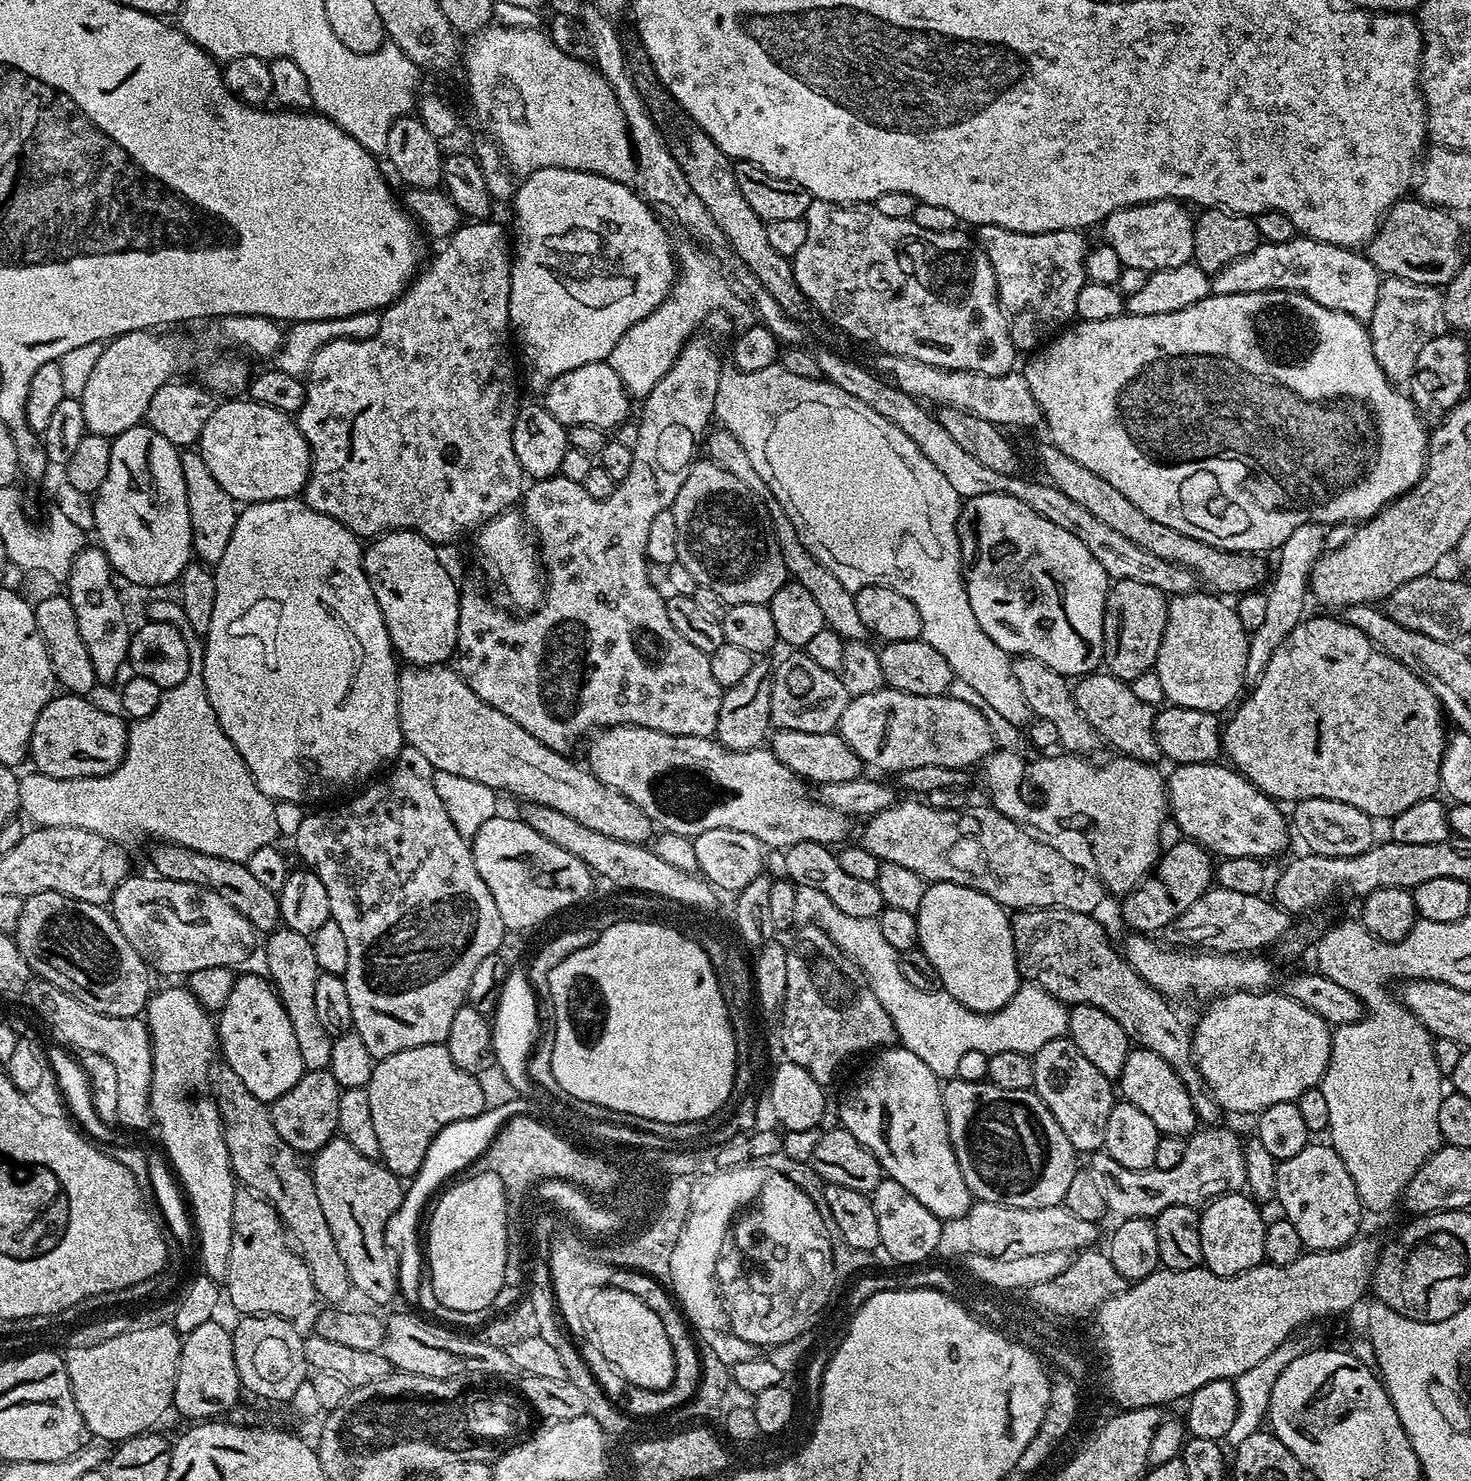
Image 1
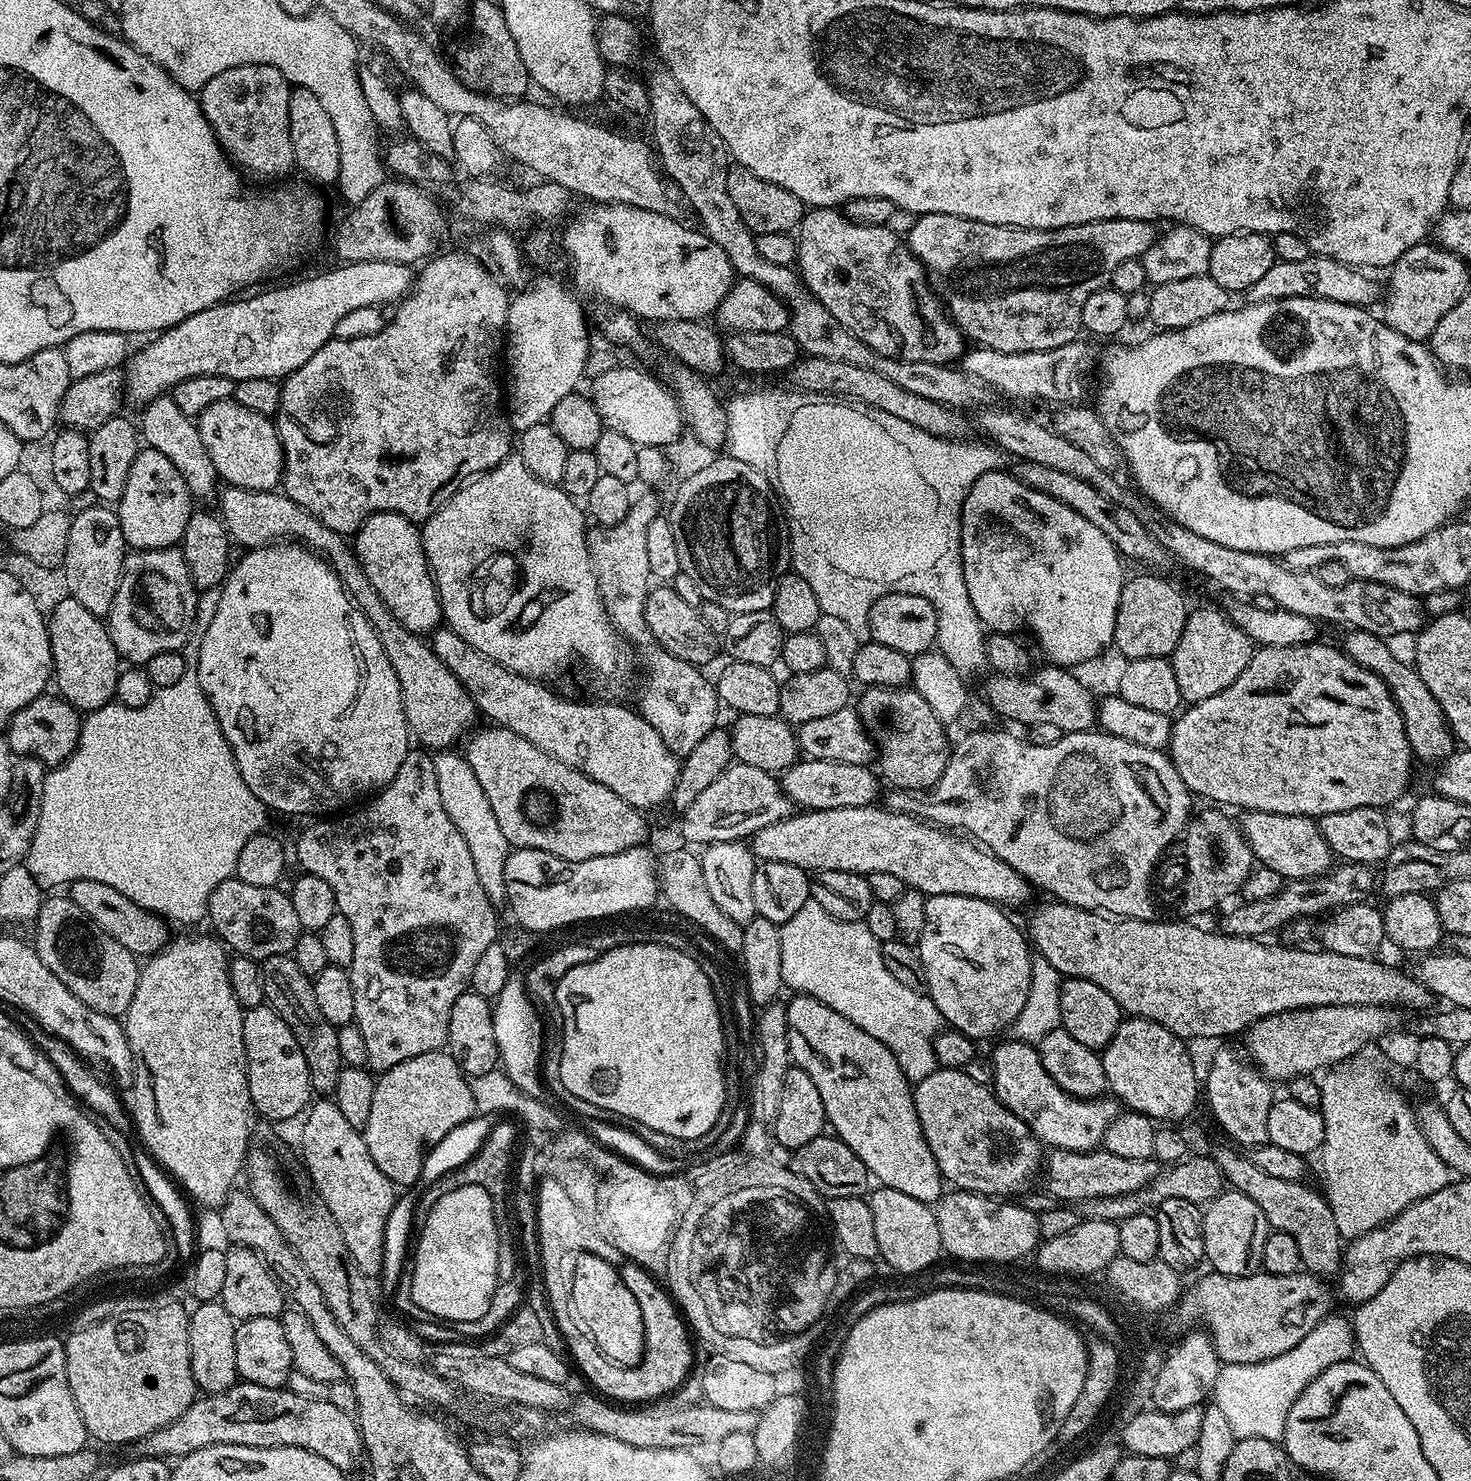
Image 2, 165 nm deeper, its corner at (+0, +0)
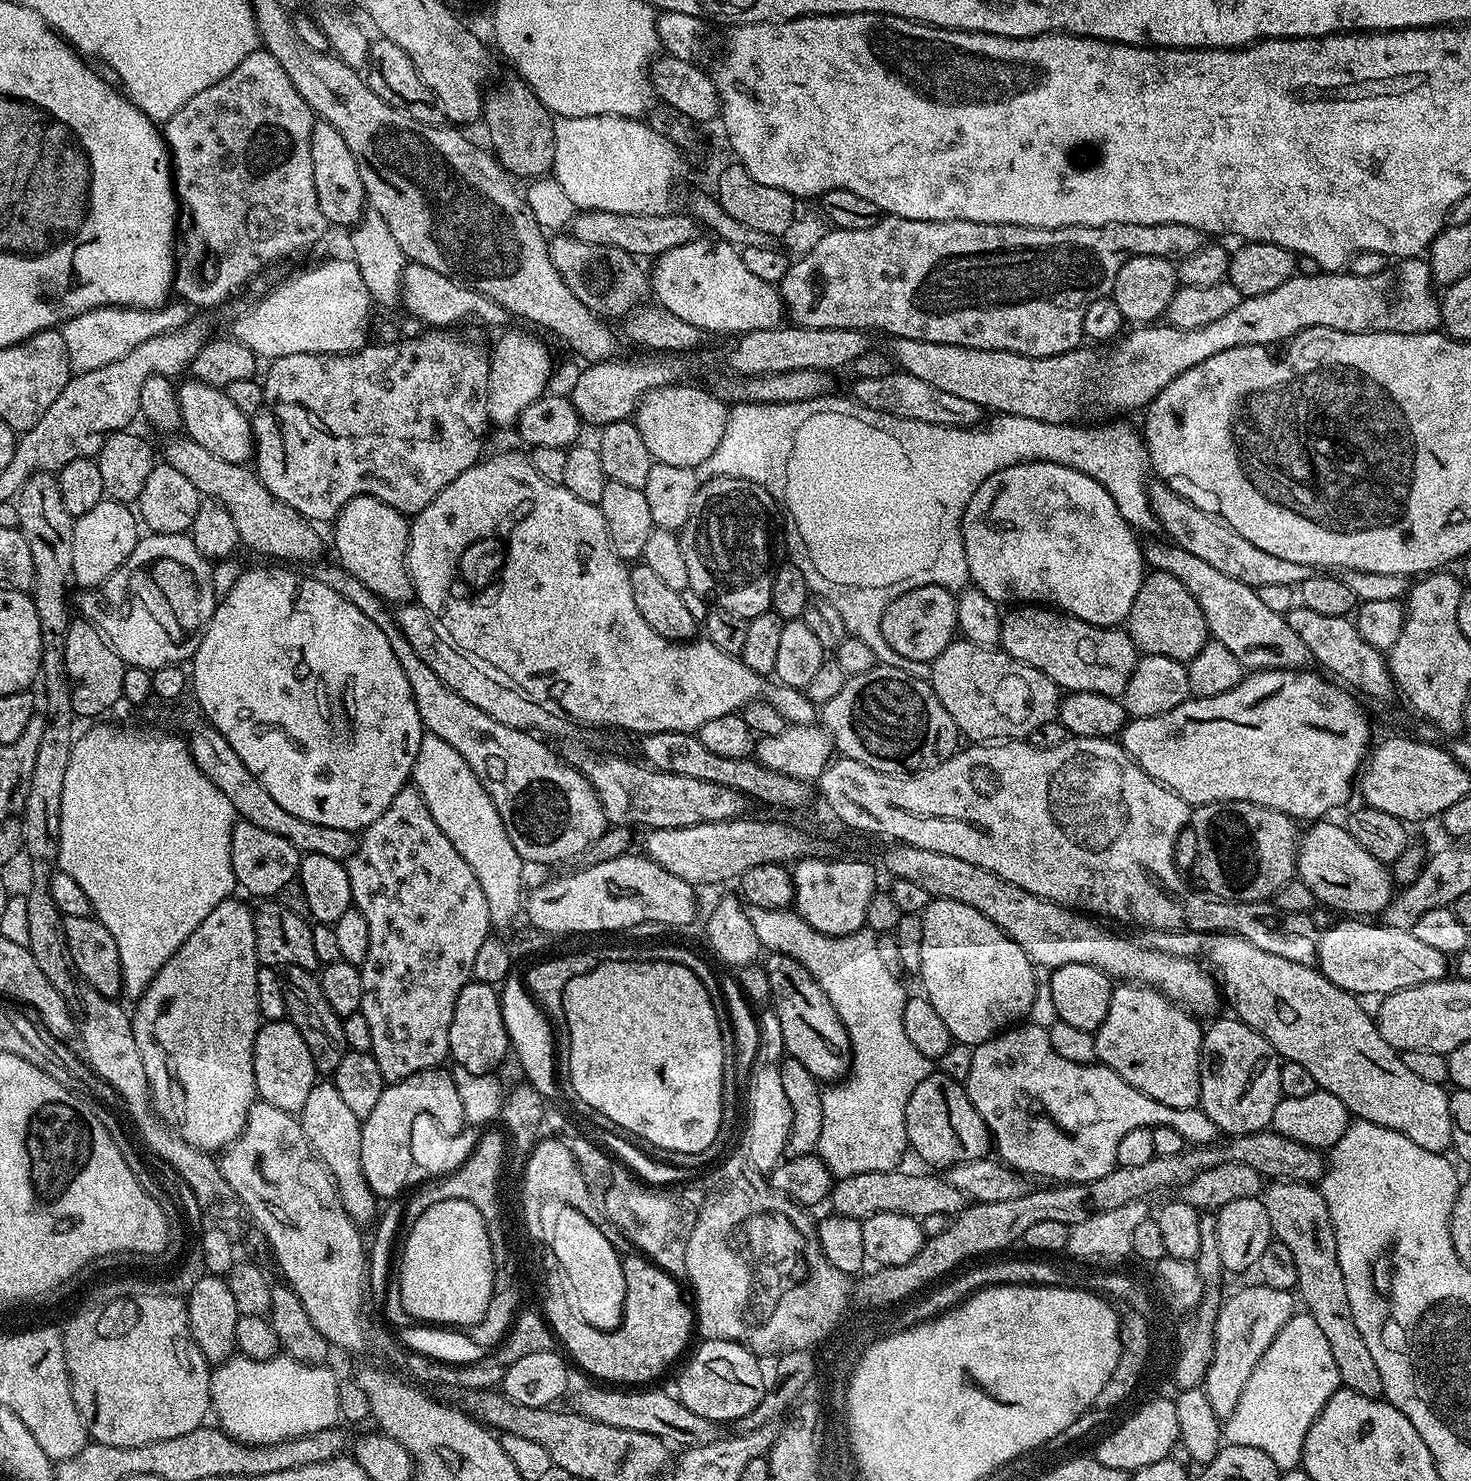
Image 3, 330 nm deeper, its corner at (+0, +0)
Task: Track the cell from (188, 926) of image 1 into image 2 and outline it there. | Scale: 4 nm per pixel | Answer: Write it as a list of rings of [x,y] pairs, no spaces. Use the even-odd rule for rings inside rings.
[[[76,880],[70,885],[70,898],[92,921],[110,938],[114,938],[126,950],[130,950],[138,958],[151,958],[165,947],[164,940],[165,921],[155,912],[148,912],[142,906],[138,906],[124,894],[118,894],[114,886],[106,882],[90,882],[89,880]]]

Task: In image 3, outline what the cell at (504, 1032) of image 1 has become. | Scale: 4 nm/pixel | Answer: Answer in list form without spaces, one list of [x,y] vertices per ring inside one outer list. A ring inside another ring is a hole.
[[[516,974],[509,975],[499,989],[500,1005],[502,1006],[502,1022],[506,1022],[506,1034],[514,1060],[520,1063],[524,1071],[523,1079],[532,1085],[545,1101],[552,1102],[556,1096],[555,1039],[552,1037],[551,1022],[545,1016],[543,1008],[536,1002],[536,997],[528,991],[527,983]]]

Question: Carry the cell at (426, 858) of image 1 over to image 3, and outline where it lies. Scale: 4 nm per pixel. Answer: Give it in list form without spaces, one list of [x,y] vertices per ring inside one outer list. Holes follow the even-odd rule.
[[[406,786],[398,790],[398,794],[394,794],[394,802],[390,802],[390,806],[386,806],[382,815],[374,818],[374,822],[370,822],[370,826],[366,826],[359,833],[356,849],[346,862],[346,867],[350,878],[353,905],[360,911],[362,918],[366,918],[366,926],[370,926],[370,950],[366,950],[366,962],[359,965],[362,978],[360,1013],[370,1025],[371,1054],[378,1062],[378,1070],[382,1070],[382,1078],[386,1082],[395,1082],[425,1072],[427,1068],[440,1068],[443,1060],[447,1061],[450,1056],[448,1043],[450,1022],[454,1018],[454,1002],[458,1002],[458,994],[462,994],[464,987],[472,980],[474,957],[478,954],[482,942],[486,942],[492,928],[490,910],[486,910],[486,894],[482,894],[482,886],[478,886],[478,878],[474,878],[474,870],[470,870],[466,858],[462,858],[462,854],[454,850],[450,838],[446,838],[446,834],[438,830],[438,822],[430,818],[430,810],[422,794],[414,786]]]

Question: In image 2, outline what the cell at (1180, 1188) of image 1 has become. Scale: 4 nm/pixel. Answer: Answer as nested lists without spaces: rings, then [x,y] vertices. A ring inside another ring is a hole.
[[[1059,1150],[1047,1157],[1046,1171],[1043,1173],[1043,1187],[1057,1202],[1079,1202],[1090,1198],[1110,1198],[1111,1196],[1133,1196],[1147,1188],[1162,1168],[1155,1160],[1122,1158],[1105,1150],[1090,1152],[1062,1152]]]

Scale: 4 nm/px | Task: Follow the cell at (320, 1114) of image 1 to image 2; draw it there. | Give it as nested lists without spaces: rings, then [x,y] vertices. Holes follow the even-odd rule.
[[[290,954],[266,958],[260,964],[260,976],[264,979],[264,998],[268,1007],[282,1018],[282,1022],[286,1022],[286,1026],[290,1026],[290,1034],[298,1038],[302,1054],[306,1054],[306,1066],[310,1070],[313,1093],[335,1093],[338,1074],[342,1067],[338,1054],[338,1034],[335,1026],[326,1022],[322,1010],[318,1010],[318,1002],[314,999],[312,977],[302,974],[298,962],[294,962]]]

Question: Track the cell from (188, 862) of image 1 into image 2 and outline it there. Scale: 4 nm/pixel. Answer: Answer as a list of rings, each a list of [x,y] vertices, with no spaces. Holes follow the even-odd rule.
[[[235,878],[222,882],[210,894],[207,919],[213,920],[211,931],[235,955],[245,956],[257,962],[263,962],[271,956],[286,956],[292,953],[302,931],[298,922],[298,914],[294,910],[294,902],[289,893],[280,891],[279,887],[249,886],[247,882]]]

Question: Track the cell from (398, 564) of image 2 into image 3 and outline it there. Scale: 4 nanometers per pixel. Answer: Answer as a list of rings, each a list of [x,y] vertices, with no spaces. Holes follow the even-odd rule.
[[[359,496],[341,510],[334,521],[332,540],[336,543],[335,559],[362,586],[370,586],[385,602],[408,602],[413,599],[412,580],[408,576],[408,530],[405,513],[394,510],[373,496]]]

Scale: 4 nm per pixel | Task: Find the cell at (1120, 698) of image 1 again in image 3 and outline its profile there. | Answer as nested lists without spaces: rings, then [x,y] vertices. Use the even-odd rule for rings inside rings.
[[[963,638],[953,639],[951,644],[931,661],[930,683],[934,694],[938,694],[938,702],[946,706],[946,714],[954,718],[956,730],[968,742],[1007,742],[1023,741],[1030,730],[1042,726],[1042,722],[1057,719],[1062,699],[1061,689],[1042,670],[1034,670],[1025,664],[1016,664],[1008,668],[1010,657],[995,647],[983,648]]]

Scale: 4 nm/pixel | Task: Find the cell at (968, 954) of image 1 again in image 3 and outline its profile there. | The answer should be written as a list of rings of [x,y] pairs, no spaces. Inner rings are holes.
[[[933,898],[922,913],[922,966],[918,979],[924,983],[923,995],[946,1022],[953,1041],[975,1046],[1027,1017],[1034,1002],[1036,968],[1022,946],[994,926],[986,914],[978,914],[966,902]]]

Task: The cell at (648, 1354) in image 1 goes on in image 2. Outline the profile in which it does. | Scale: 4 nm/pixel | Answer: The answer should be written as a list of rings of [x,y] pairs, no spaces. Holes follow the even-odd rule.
[[[592,1250],[578,1255],[573,1276],[573,1298],[584,1327],[593,1332],[594,1342],[602,1355],[622,1368],[636,1367],[644,1356],[646,1343],[642,1310],[638,1310],[638,1298],[634,1298],[622,1282],[619,1267],[598,1258]]]

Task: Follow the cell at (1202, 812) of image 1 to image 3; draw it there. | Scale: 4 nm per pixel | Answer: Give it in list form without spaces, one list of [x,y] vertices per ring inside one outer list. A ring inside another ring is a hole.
[[[1324,818],[1319,822],[1313,823],[1308,833],[1301,835],[1296,849],[1296,876],[1310,890],[1314,890],[1317,901],[1321,905],[1325,904],[1328,908],[1340,912],[1336,914],[1351,914],[1356,918],[1372,918],[1375,914],[1383,913],[1384,908],[1392,901],[1394,895],[1394,877],[1389,869],[1374,854],[1369,854],[1354,838],[1350,835],[1347,827],[1343,823],[1331,824],[1331,819]]]

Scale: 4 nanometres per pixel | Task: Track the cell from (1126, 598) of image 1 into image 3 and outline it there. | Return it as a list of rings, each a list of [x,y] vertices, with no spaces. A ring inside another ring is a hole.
[[[1155,570],[1145,575],[1138,598],[1134,598],[1134,606],[1130,606],[1126,631],[1143,655],[1165,656],[1181,662],[1193,660],[1210,639],[1206,618],[1190,590],[1186,590],[1178,578]]]

